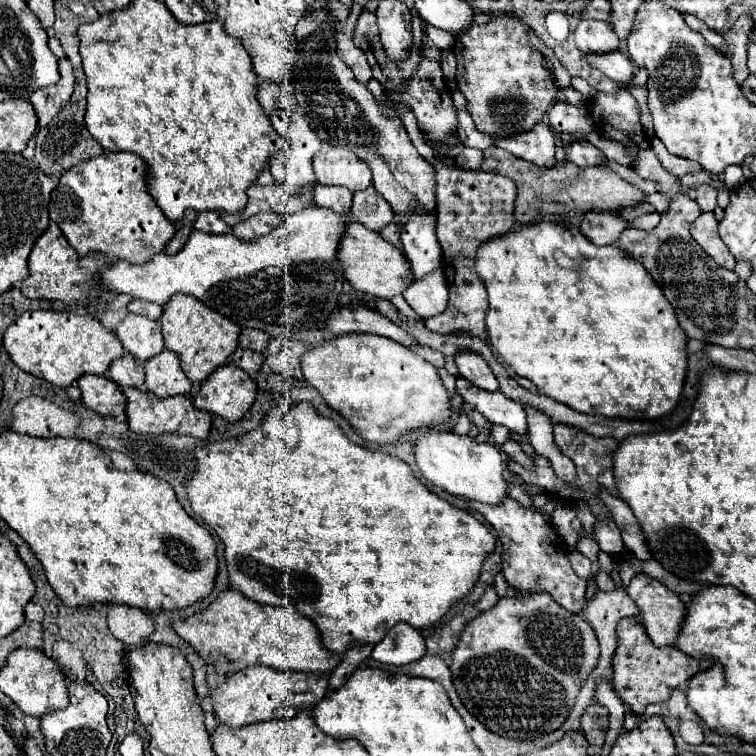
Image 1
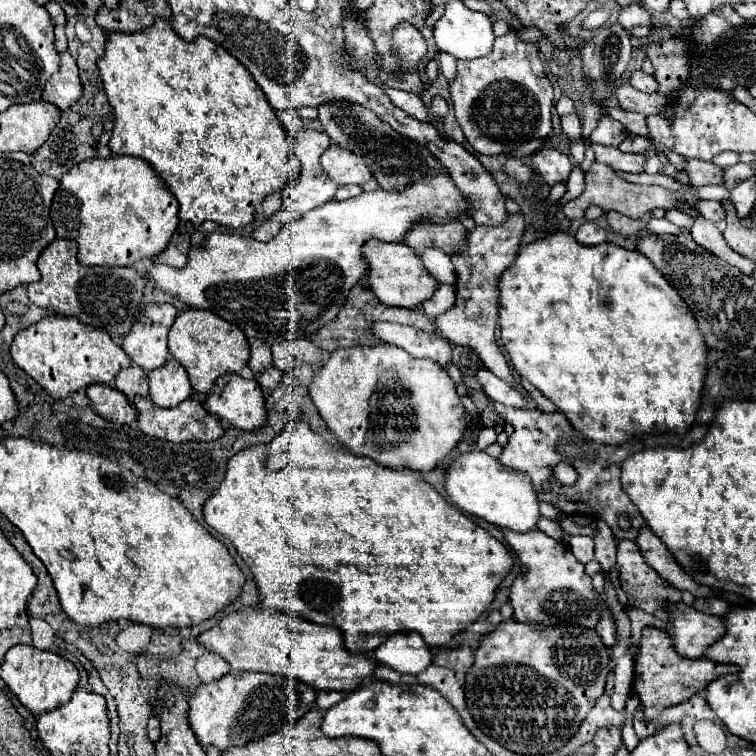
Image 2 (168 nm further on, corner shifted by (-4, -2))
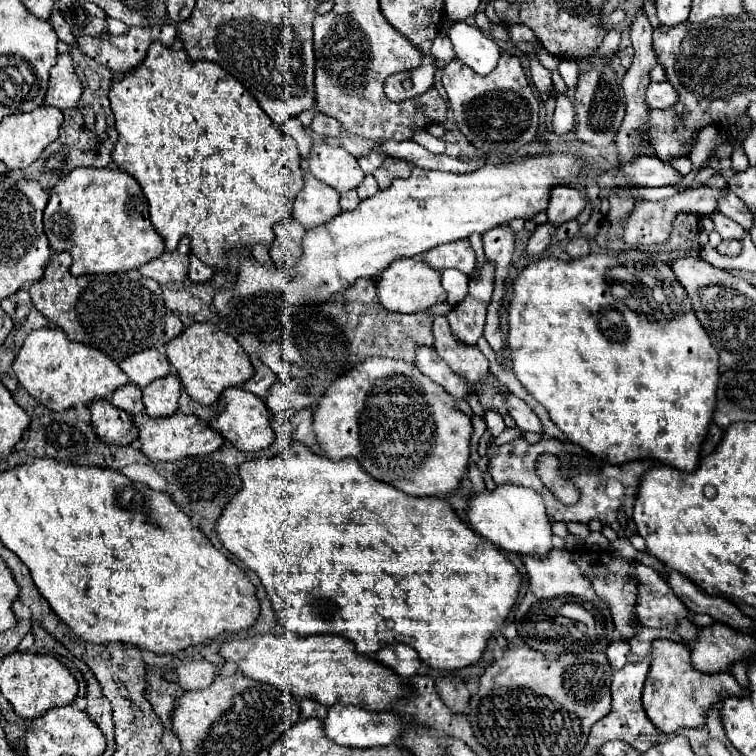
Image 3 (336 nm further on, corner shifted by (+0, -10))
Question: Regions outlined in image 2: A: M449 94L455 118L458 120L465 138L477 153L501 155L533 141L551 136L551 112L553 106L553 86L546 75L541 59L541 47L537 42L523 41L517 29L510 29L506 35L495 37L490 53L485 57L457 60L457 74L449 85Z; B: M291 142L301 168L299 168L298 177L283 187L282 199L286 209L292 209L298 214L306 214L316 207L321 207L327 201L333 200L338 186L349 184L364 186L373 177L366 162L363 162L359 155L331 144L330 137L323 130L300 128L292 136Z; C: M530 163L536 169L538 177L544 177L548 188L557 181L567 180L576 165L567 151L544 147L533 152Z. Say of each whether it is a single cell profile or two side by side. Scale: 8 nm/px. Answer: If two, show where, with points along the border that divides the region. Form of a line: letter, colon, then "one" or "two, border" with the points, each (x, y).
A: one
B: two, border (330, 143), (319, 158), (320, 168), (339, 185)
C: one

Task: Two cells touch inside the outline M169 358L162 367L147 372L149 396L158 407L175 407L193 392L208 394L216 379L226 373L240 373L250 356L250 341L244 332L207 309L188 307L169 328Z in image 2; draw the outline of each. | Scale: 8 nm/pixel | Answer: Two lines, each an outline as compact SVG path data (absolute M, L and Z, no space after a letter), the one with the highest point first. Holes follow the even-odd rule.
M188 307L169 328L169 356L184 367L195 392L208 394L216 379L226 373L240 373L250 356L250 341L244 332L207 309Z
M169 356L162 367L147 372L149 396L158 407L175 407L193 395L192 384L184 367Z

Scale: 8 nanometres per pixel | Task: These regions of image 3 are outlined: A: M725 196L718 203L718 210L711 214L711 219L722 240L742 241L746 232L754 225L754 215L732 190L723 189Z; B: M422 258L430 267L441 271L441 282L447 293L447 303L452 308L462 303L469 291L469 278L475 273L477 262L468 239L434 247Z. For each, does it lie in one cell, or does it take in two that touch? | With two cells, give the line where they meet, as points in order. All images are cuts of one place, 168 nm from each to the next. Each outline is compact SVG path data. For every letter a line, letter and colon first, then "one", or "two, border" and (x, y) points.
A: two, border (717, 210), (737, 222), (746, 231)
B: two, border (441, 271), (444, 268), (455, 268), (469, 277)

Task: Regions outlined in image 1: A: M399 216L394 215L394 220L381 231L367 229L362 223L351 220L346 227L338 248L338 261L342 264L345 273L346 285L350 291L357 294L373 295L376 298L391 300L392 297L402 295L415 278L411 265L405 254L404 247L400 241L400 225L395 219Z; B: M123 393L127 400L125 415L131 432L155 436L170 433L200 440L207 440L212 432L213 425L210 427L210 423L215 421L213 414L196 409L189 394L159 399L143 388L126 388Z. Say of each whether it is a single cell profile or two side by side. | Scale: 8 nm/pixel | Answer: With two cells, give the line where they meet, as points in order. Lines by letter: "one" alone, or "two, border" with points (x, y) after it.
A: two, border (379, 233), (391, 242), (402, 251)
B: one

